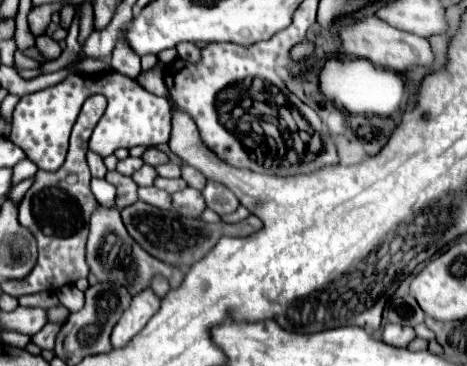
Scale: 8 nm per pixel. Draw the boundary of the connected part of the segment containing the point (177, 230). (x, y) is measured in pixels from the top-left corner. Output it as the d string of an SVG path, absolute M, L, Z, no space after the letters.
M136 201L134 205L126 207L120 211L122 213L122 221L130 233L130 237L152 257L164 261L166 265L182 265L182 267L190 267L194 261L198 261L200 257L204 257L222 235L250 235L256 229L262 227L262 223L258 219L246 219L242 223L236 225L228 225L228 223L202 223L198 219L190 219L184 215L178 215L174 211L162 211L156 209L152 205L146 205L142 201Z

